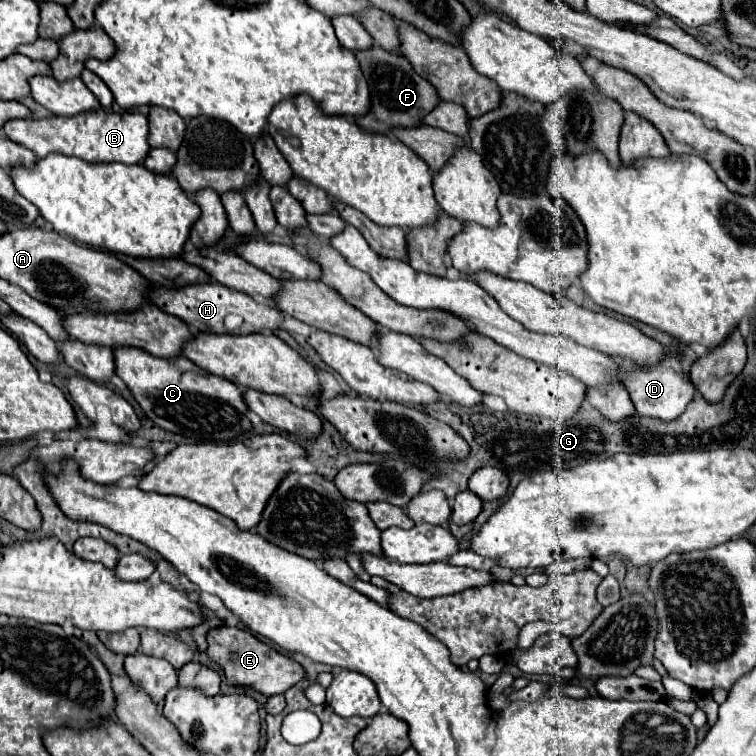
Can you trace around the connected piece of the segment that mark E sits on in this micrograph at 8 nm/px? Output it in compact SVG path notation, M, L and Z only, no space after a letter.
M228 625L214 627L208 631L206 641L208 641L206 657L212 663L218 663L222 667L226 683L230 687L254 689L254 691L270 697L270 695L284 693L286 689L290 689L292 685L296 685L304 679L304 669L300 663L296 663L288 655L274 651L272 647L262 643L254 633L250 633L246 629L228 627Z

